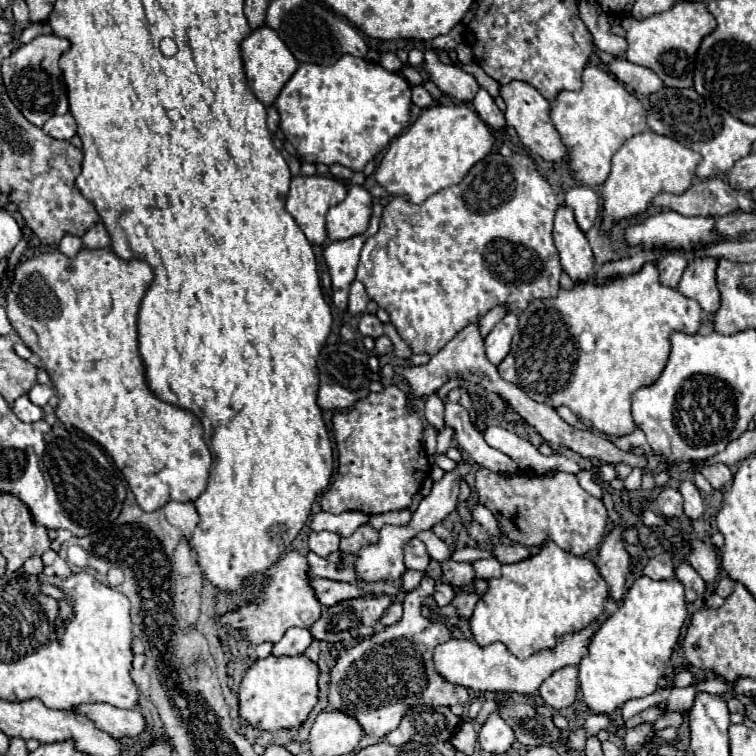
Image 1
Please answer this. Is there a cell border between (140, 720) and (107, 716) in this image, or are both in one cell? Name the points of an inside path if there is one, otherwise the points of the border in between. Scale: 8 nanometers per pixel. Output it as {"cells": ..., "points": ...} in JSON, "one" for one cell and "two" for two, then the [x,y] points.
{"cells":"one","points":[[124,724]]}

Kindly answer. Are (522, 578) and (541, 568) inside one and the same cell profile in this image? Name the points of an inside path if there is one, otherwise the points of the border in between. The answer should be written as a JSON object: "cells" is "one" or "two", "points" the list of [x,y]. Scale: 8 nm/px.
{"cells":"one","points":[[531,572]]}

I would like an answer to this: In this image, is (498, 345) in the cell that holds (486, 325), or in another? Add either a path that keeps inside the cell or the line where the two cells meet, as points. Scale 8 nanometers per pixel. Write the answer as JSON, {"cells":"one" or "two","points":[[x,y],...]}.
{"cells":"two","points":[[483,340],[486,339],[486,337],[488,337],[488,335],[492,332],[492,329],[494,329],[494,327],[505,317],[505,314],[507,313]]}

